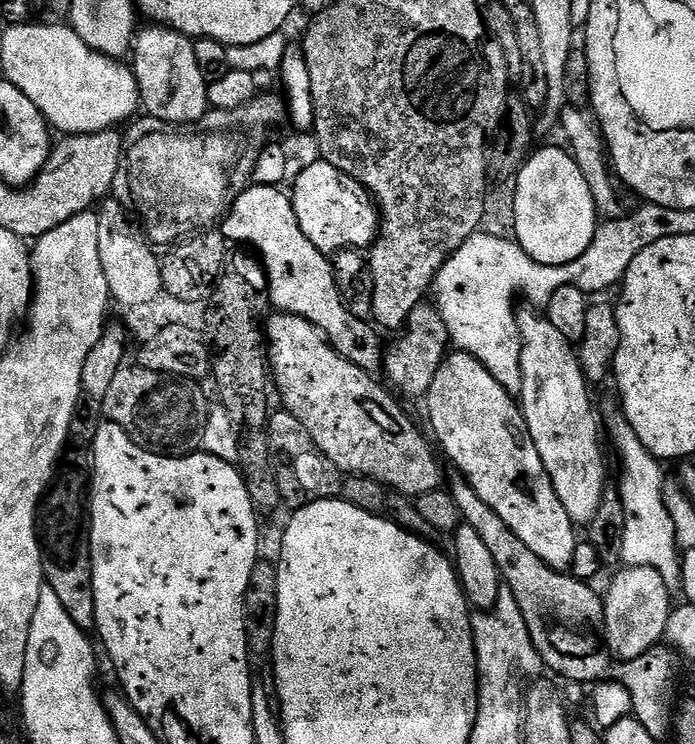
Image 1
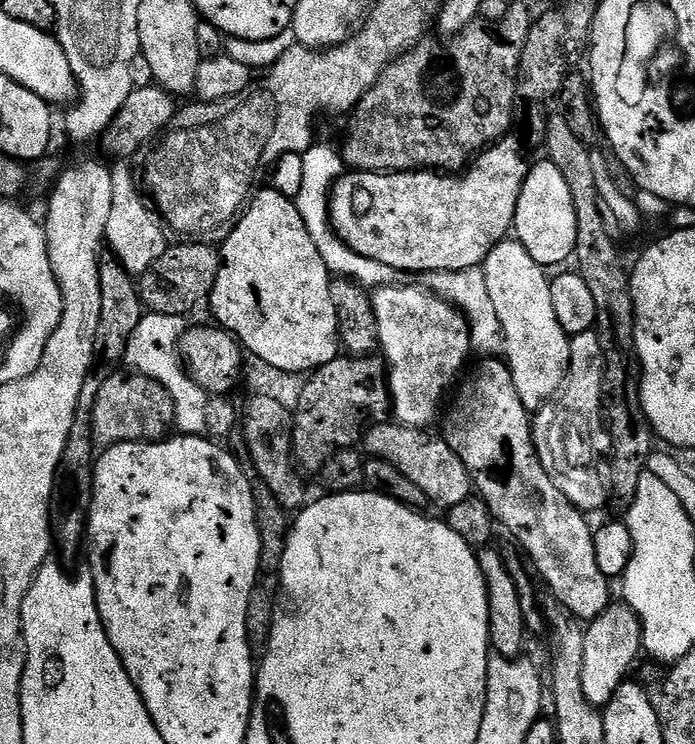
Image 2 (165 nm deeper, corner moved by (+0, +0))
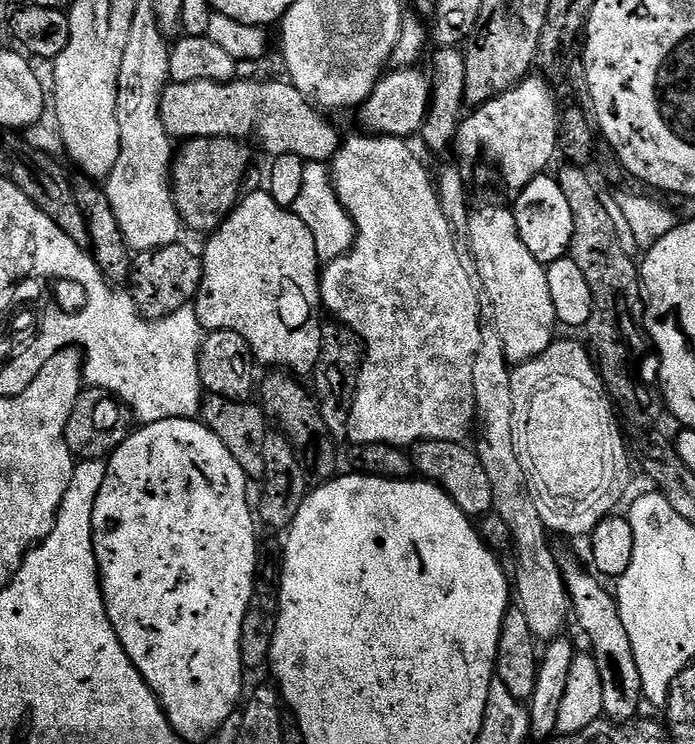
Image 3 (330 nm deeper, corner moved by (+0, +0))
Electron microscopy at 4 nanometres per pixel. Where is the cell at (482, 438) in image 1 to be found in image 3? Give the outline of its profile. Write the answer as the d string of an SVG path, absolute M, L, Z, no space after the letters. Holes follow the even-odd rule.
M560 560L560 571L564 574L564 584L568 588L568 598L574 620L580 623L582 631L592 643L591 655L596 658L598 672L602 678L602 706L604 716L609 720L627 722L637 719L636 712L642 705L642 674L638 674L638 662L634 662L634 646L626 635L626 626L622 626L622 614L616 604L616 597L600 585L599 575L584 569L576 560Z

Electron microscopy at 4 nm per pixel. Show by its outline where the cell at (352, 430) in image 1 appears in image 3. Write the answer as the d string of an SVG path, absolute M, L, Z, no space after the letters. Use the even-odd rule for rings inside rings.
M421 440L411 449L412 466L423 479L438 484L469 518L483 518L493 511L494 490L486 470L482 470L479 456L466 445L455 440Z

